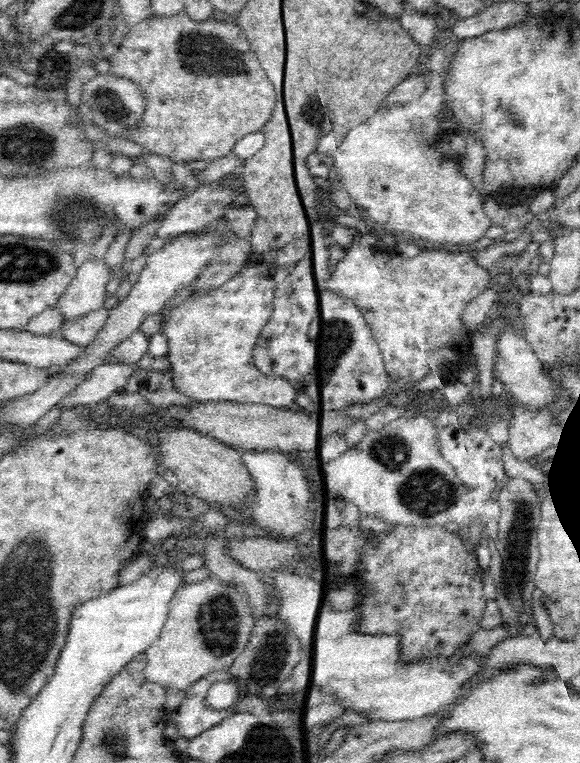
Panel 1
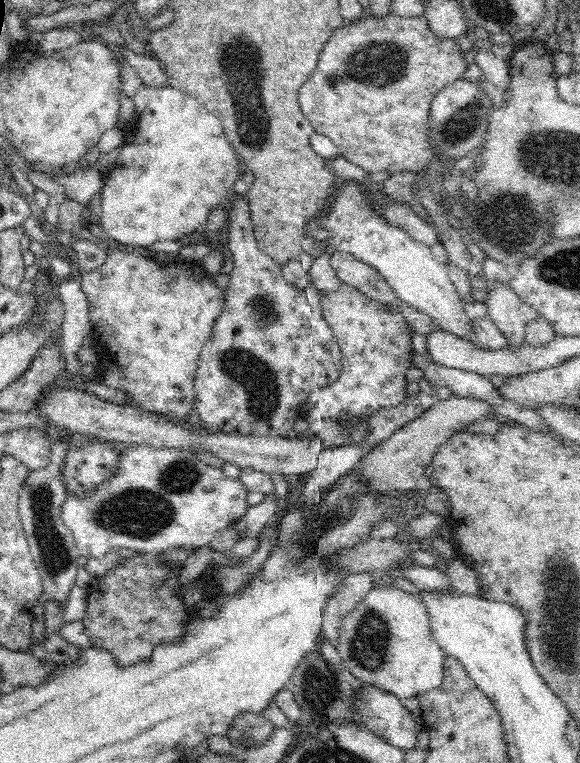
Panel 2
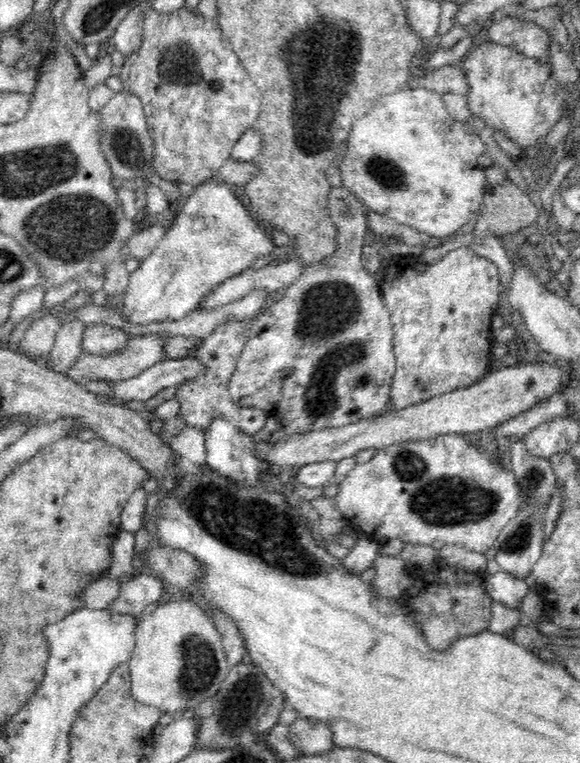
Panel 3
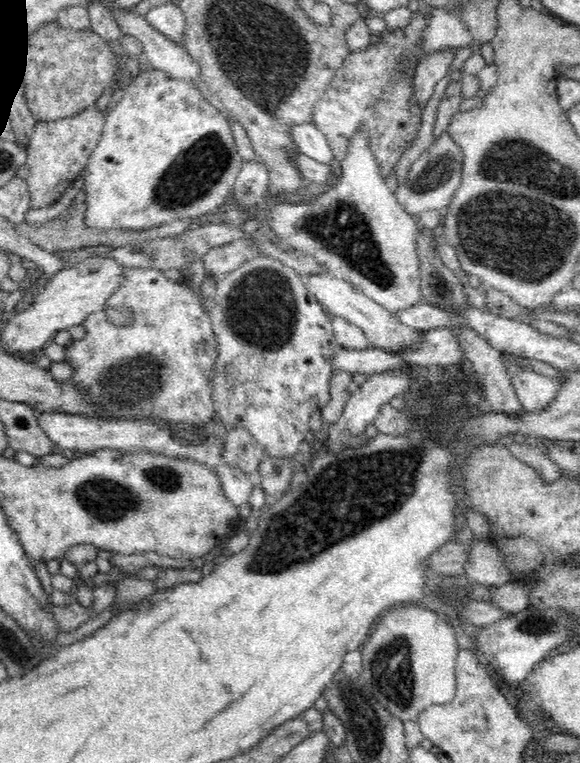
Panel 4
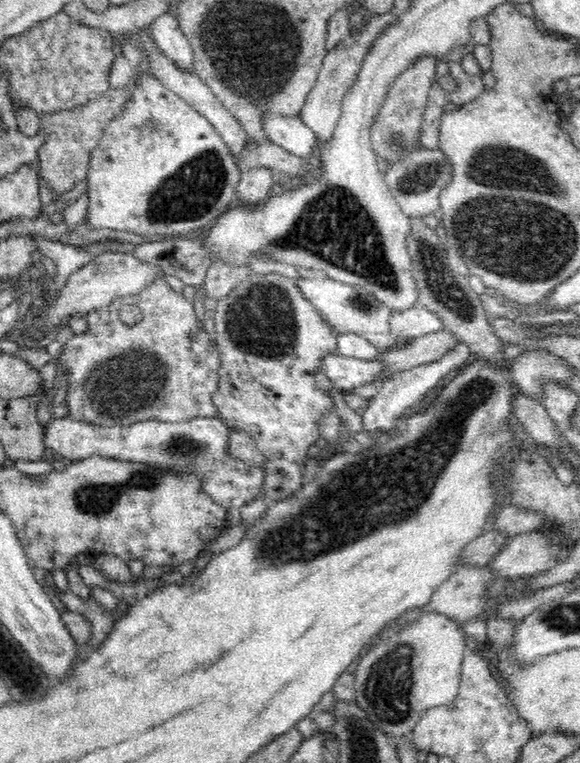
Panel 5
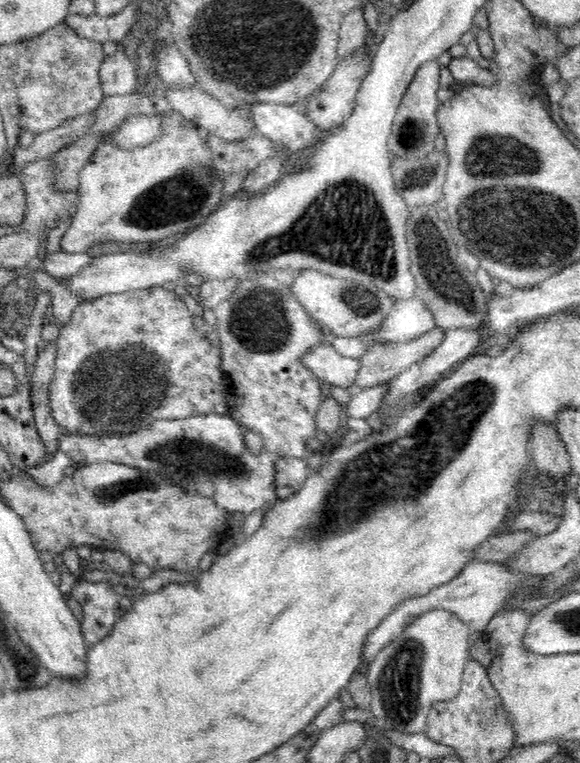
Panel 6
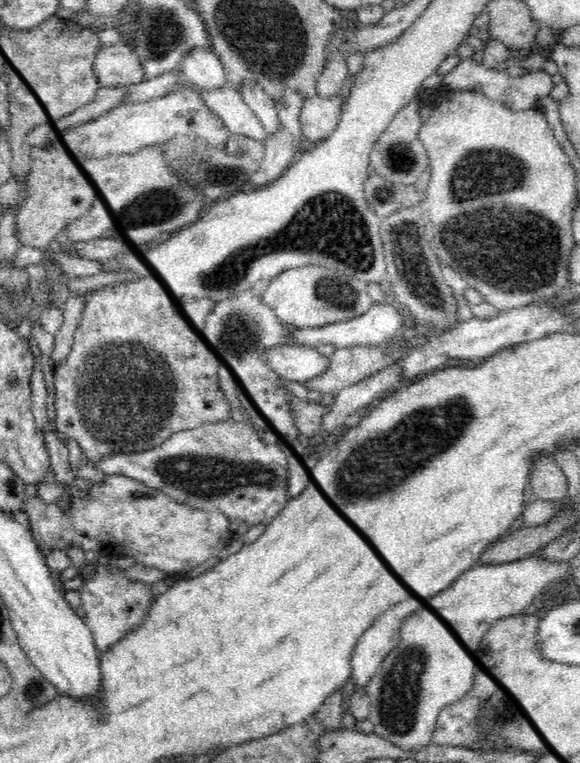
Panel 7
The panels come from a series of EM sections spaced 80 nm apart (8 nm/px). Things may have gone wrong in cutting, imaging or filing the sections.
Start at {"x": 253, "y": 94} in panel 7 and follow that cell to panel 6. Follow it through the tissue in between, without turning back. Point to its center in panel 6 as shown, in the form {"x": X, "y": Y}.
{"x": 284, "y": 124}

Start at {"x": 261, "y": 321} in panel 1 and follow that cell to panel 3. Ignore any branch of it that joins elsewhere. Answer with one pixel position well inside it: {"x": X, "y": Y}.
{"x": 199, "y": 400}

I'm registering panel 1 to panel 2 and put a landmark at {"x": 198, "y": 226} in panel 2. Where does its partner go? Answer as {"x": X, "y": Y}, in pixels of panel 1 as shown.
{"x": 374, "y": 224}

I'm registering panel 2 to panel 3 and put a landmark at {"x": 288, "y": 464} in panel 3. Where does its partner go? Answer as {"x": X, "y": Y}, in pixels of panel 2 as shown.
{"x": 287, "y": 471}

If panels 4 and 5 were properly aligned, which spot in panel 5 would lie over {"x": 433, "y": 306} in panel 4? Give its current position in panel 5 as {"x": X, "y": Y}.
{"x": 440, "y": 310}

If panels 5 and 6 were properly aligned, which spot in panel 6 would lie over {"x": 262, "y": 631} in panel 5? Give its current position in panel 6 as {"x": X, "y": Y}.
{"x": 266, "y": 632}

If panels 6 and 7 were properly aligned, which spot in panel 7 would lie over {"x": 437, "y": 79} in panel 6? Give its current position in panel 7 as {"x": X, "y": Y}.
{"x": 427, "y": 98}

